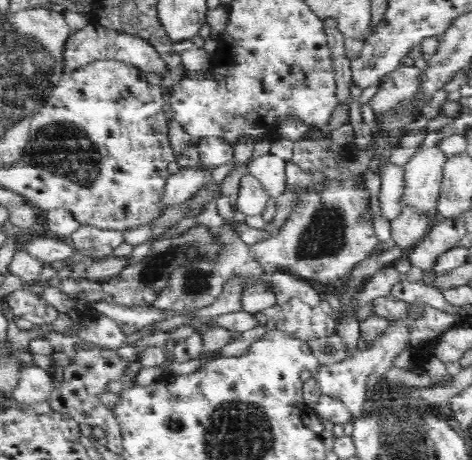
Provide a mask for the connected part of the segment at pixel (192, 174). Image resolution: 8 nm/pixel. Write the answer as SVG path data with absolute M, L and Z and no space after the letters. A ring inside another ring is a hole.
M200 166L182 167L177 173L169 174L162 192L162 208L186 203L198 192L207 175Z

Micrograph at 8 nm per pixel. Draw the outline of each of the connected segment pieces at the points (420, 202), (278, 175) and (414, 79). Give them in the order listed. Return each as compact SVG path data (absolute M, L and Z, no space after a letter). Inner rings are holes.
M436 146L420 148L403 166L402 202L404 202L404 206L412 207L418 213L426 215L431 224L440 219L437 204L440 198L443 166L446 159Z
M268 153L253 157L247 164L248 172L255 176L272 198L278 198L286 190L286 161L282 157Z
M401 64L389 72L378 86L377 93L369 100L376 116L386 115L392 108L398 108L404 100L410 100L422 82L422 70L414 66Z

